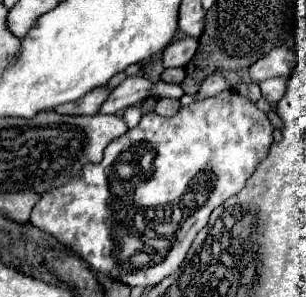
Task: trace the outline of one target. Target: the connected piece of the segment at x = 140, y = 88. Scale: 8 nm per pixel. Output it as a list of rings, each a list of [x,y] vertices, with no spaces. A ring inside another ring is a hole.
[[[126,77],[102,103],[100,113],[118,113],[132,105],[138,105],[146,97],[174,97],[180,99],[184,95],[180,85],[174,83],[150,83],[144,77]]]

